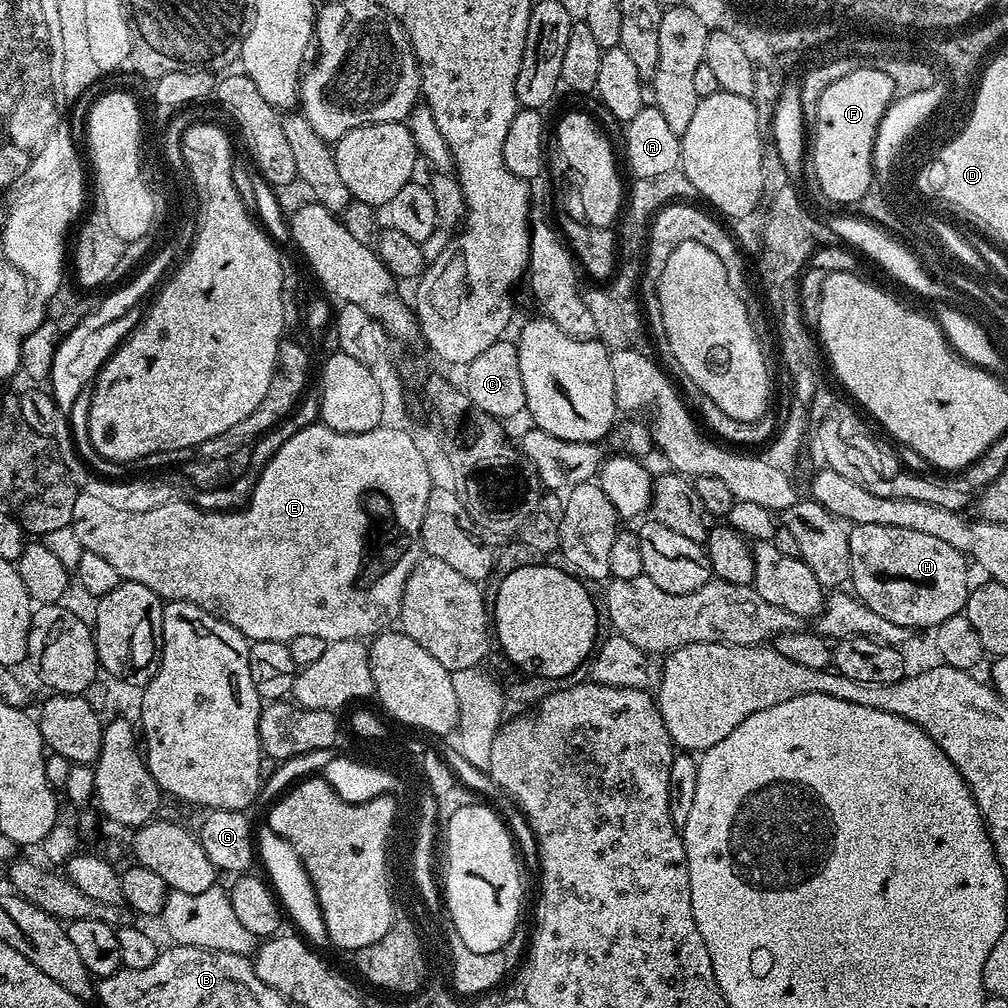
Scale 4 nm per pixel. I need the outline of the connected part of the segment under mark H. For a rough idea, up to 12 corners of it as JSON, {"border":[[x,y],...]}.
{"border":[[897,526],[849,531],[850,588],[935,630],[964,611],[969,561]]}

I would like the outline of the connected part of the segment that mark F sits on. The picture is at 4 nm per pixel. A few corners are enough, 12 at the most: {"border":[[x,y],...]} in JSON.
{"border":[[860,68],[822,94],[810,172],[826,199],[856,206],[867,148],[892,92]]}

